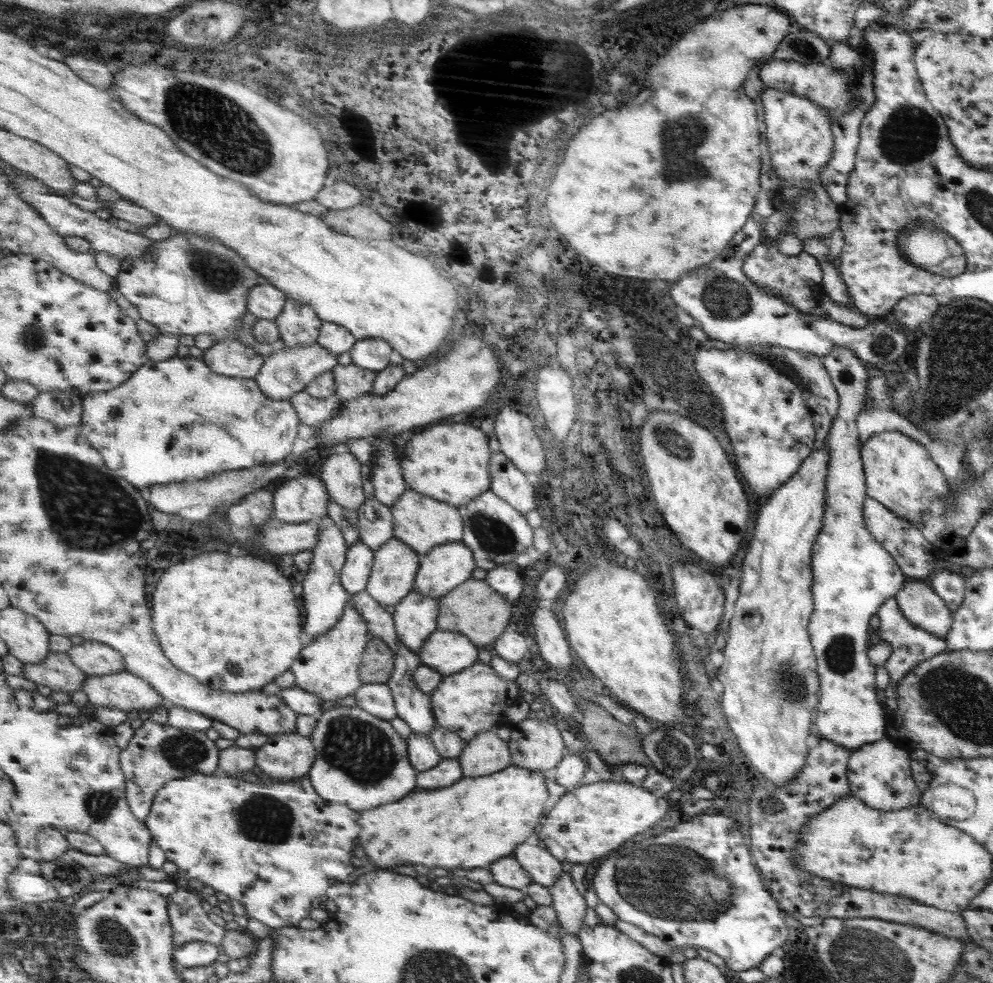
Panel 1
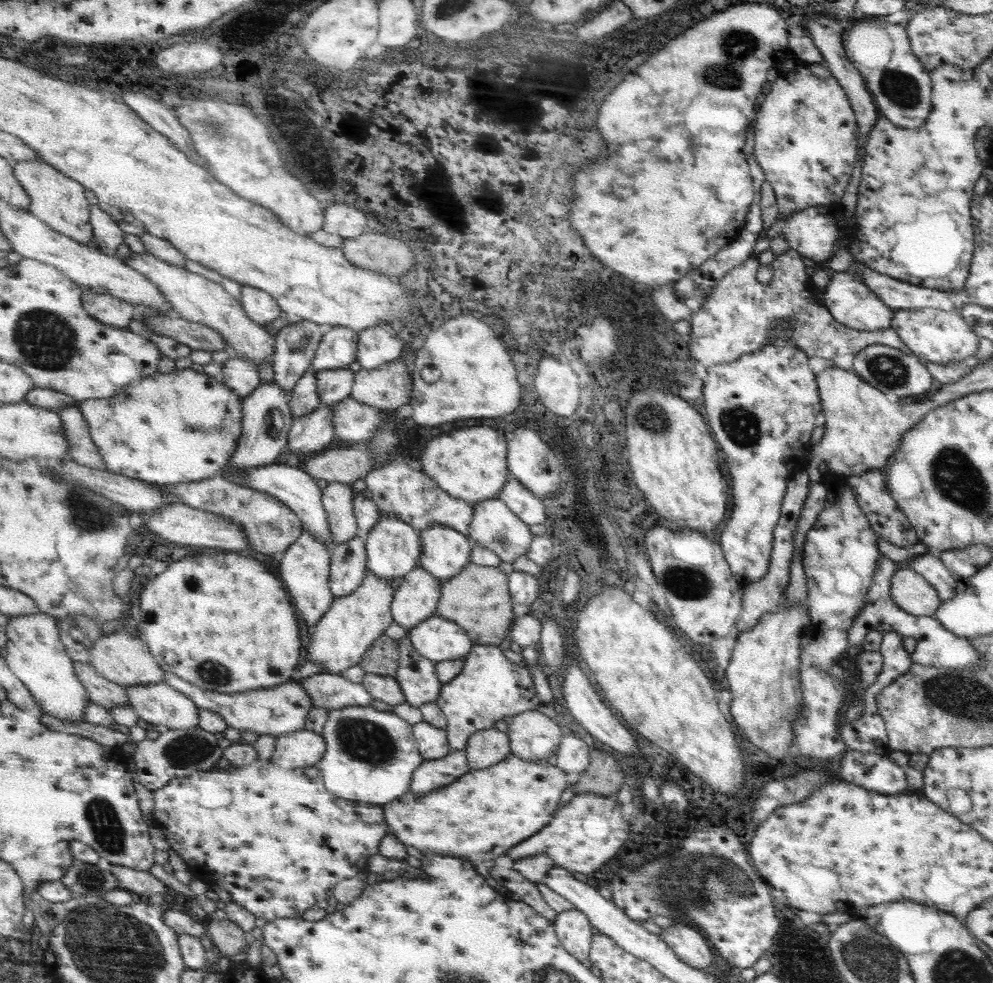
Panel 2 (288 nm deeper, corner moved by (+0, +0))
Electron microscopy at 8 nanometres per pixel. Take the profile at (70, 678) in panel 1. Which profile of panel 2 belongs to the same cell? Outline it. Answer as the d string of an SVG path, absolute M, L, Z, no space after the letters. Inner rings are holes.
M75 662L75 668L77 668L77 678L87 688L87 694L89 694L91 702L95 702L95 704L99 704L99 706L103 706L107 710L113 710L113 708L117 708L121 704L131 702L127 690L121 684L101 676L97 672L97 668L93 668L91 664Z

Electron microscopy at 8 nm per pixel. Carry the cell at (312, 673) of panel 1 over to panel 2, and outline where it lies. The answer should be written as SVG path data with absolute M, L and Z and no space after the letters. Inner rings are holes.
M369 572L365 584L357 594L347 598L335 598L331 610L321 618L321 622L309 632L309 646L307 646L307 662L319 666L321 674L341 676L347 668L361 666L365 654L373 648L373 644L383 636L383 632L397 622L393 616L393 602L395 602L393 588L389 582L377 578Z

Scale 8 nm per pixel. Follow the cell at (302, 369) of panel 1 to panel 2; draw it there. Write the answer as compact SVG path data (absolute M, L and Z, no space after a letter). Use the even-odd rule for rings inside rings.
M275 378L273 382L261 384L249 398L245 398L245 428L241 436L241 444L229 464L229 468L221 474L229 482L241 488L249 486L249 474L257 468L273 466L277 462L283 462L287 446L289 446L289 434L293 430L293 410L291 410L291 396L293 390L283 388Z

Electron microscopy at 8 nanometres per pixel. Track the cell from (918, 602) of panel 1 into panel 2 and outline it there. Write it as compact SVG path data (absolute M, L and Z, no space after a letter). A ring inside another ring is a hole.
M895 570L891 578L891 600L917 618L933 618L941 604L937 592L915 570Z

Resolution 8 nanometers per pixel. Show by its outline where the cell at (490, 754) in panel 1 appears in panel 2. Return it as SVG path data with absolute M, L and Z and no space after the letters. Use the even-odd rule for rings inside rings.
M483 730L471 736L467 746L471 770L487 770L499 766L513 754L513 744L507 732L501 730Z

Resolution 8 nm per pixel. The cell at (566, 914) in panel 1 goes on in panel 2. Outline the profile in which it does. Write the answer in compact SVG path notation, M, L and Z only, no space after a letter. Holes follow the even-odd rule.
M575 908L561 912L555 920L557 934L563 942L563 948L581 962L589 960L589 952L591 952L589 948L591 926L587 920L589 918L581 910L575 910Z

